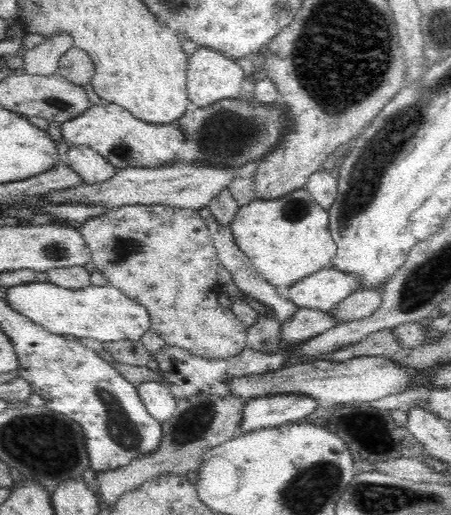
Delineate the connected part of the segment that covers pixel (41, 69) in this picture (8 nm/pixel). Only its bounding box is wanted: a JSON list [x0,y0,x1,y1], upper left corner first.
[23,33,74,75]

